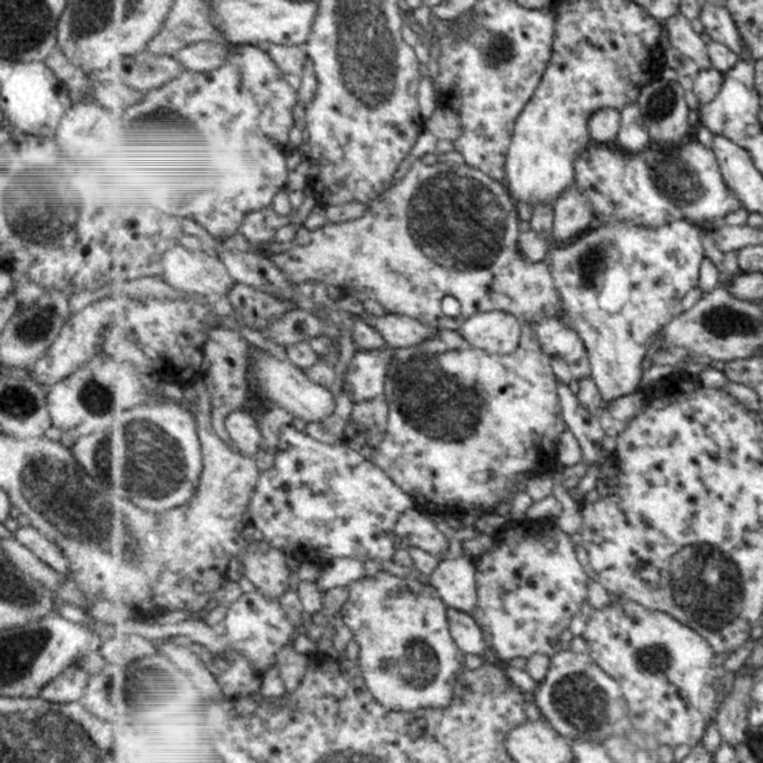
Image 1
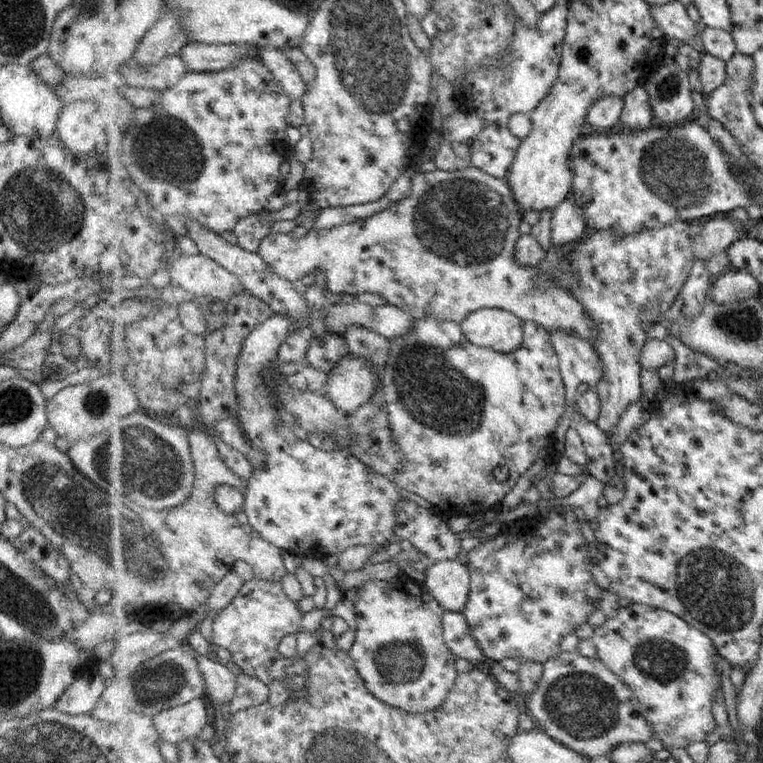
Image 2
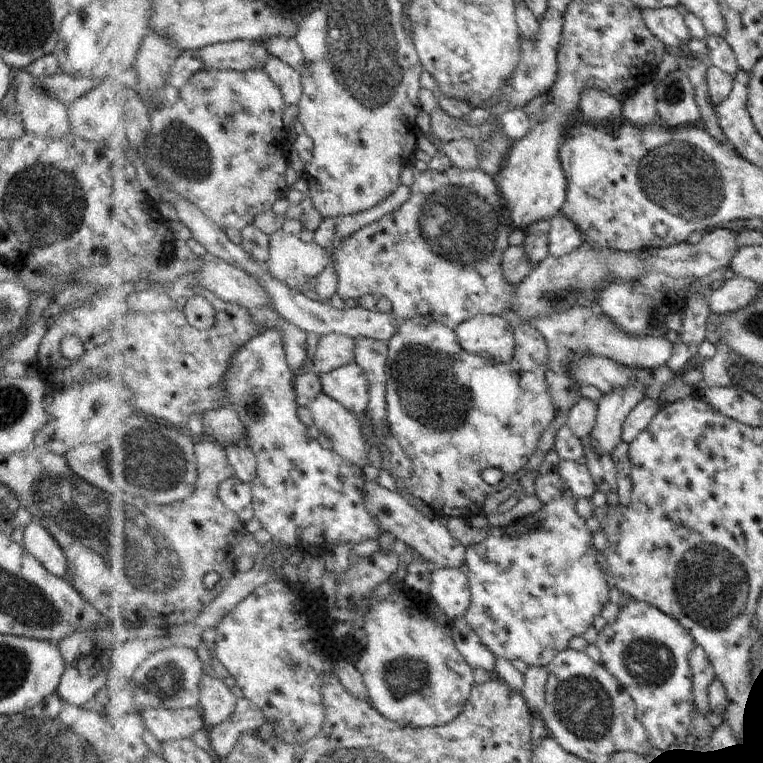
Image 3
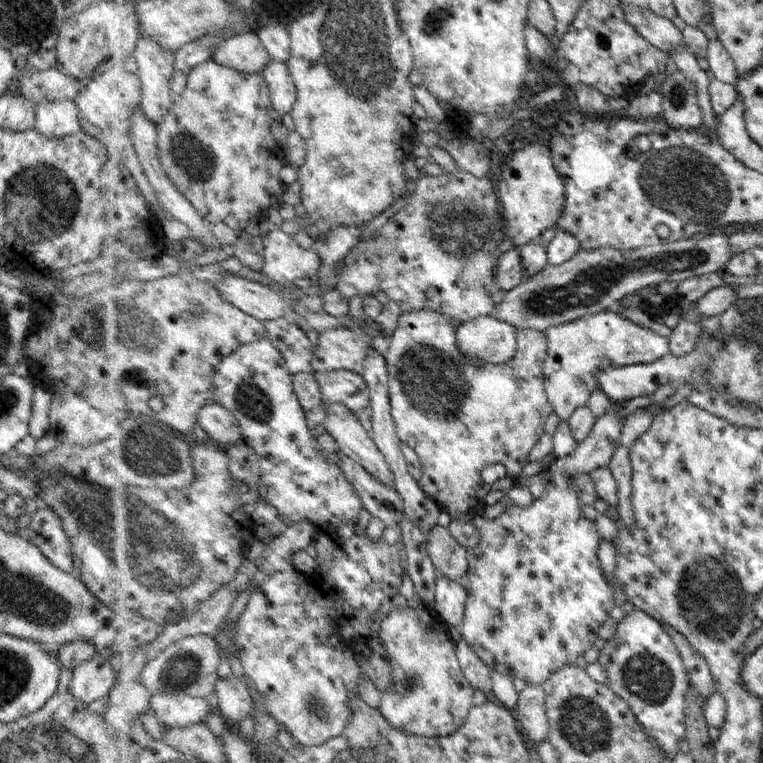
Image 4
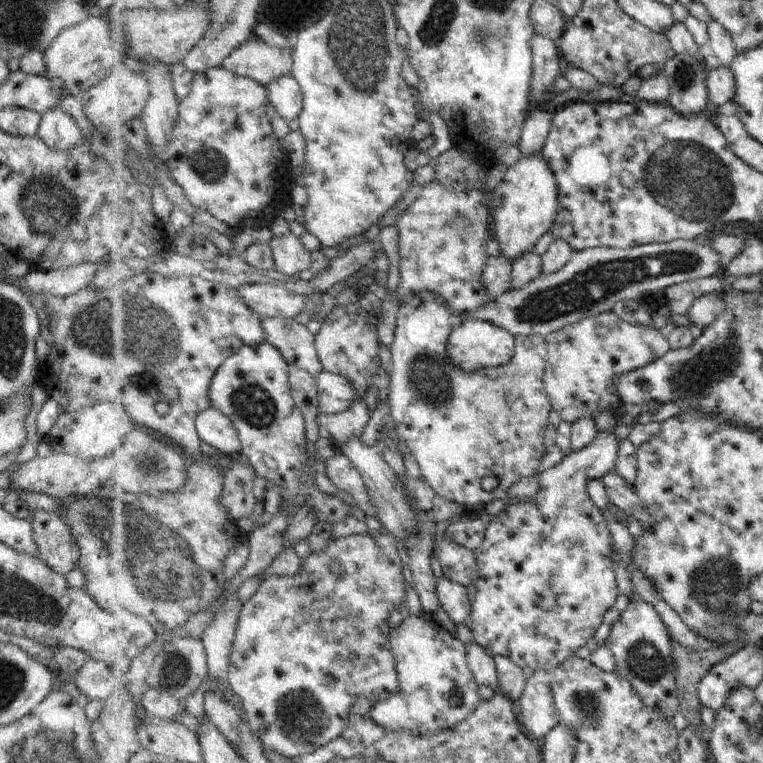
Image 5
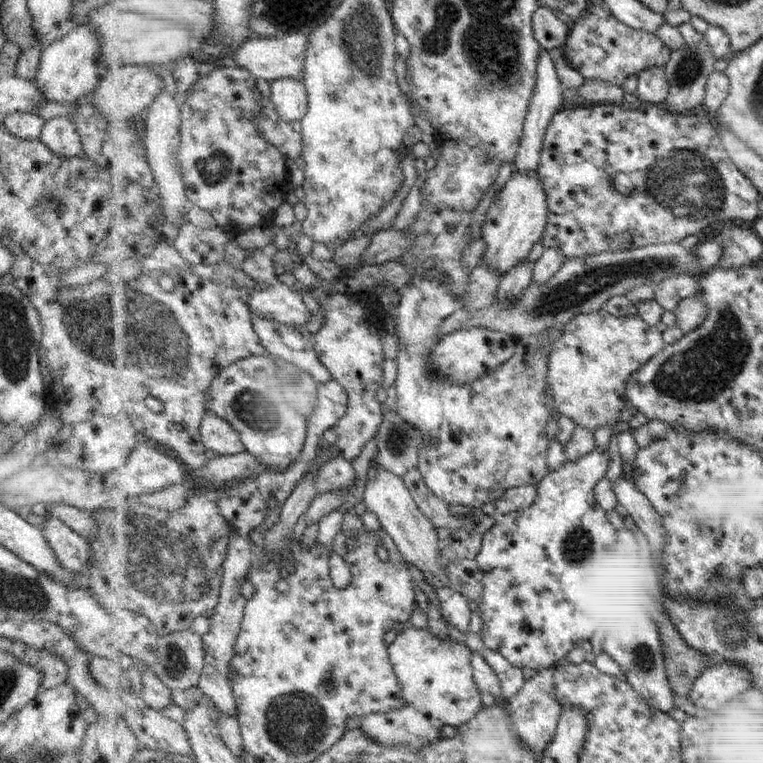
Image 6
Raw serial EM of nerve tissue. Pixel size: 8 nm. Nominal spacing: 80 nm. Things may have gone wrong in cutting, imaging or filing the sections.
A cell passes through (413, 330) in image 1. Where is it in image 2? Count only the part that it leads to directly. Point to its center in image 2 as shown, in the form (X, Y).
(390, 322)

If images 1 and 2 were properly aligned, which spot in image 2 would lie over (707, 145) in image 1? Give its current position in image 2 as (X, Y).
(704, 135)

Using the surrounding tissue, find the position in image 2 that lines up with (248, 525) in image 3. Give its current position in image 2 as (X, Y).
(243, 526)

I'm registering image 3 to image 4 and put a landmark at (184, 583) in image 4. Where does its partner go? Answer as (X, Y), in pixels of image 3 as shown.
(175, 590)

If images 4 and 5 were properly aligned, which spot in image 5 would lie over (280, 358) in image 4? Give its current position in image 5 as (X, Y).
(282, 358)

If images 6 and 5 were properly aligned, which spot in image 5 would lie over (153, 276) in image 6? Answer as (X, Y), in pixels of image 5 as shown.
(153, 275)

